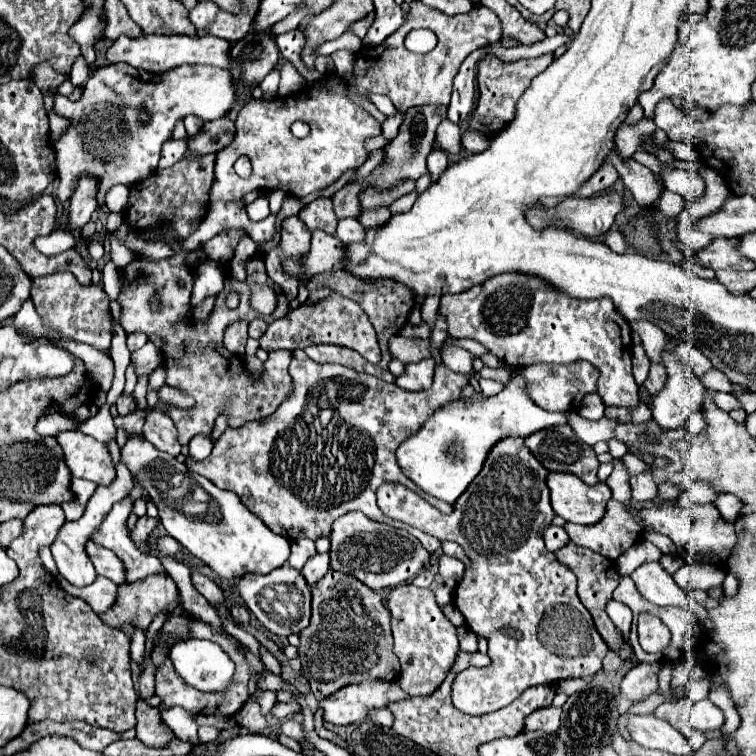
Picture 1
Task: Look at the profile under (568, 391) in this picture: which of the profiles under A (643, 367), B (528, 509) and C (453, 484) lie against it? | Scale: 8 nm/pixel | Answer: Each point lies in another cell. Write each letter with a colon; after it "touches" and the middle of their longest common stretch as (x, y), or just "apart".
A: apart
B: apart
C: touches (534, 401)

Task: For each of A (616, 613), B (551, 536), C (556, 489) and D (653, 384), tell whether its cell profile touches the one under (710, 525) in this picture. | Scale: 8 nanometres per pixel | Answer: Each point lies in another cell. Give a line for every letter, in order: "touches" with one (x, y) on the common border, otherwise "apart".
A: apart
B: touches (567, 533)
C: touches (593, 523)
D: apart

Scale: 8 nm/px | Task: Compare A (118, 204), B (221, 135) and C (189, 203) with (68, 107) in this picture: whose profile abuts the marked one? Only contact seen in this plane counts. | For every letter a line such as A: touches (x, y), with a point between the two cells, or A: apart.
A: touches (111, 188)
B: touches (214, 119)
C: touches (142, 178)

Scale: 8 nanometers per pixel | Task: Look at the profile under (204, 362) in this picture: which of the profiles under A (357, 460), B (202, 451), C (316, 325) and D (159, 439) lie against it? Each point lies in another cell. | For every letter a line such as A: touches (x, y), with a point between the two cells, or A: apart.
A: touches (279, 404)
B: touches (196, 435)
C: touches (280, 317)
D: touches (175, 427)

